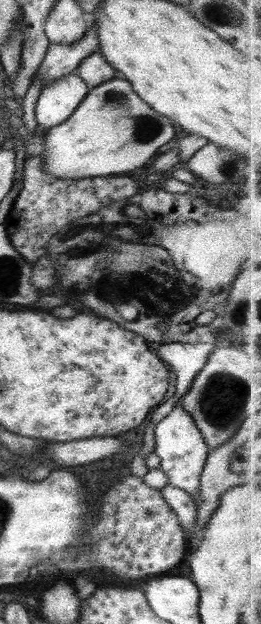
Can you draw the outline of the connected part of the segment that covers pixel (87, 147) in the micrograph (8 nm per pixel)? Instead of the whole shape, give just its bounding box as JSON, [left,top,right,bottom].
[41,79,175,179]

